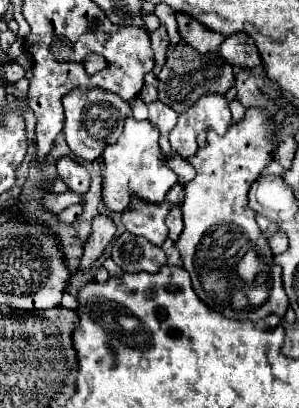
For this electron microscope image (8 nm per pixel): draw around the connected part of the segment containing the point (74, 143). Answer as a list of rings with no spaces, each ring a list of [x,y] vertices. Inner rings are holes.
[[[94,87],[94,89],[72,89],[62,99],[64,105],[64,135],[66,143],[74,155],[82,157],[84,161],[94,161],[108,143],[114,143],[120,133],[126,117],[132,115],[132,109],[126,101],[122,101],[112,91]]]

